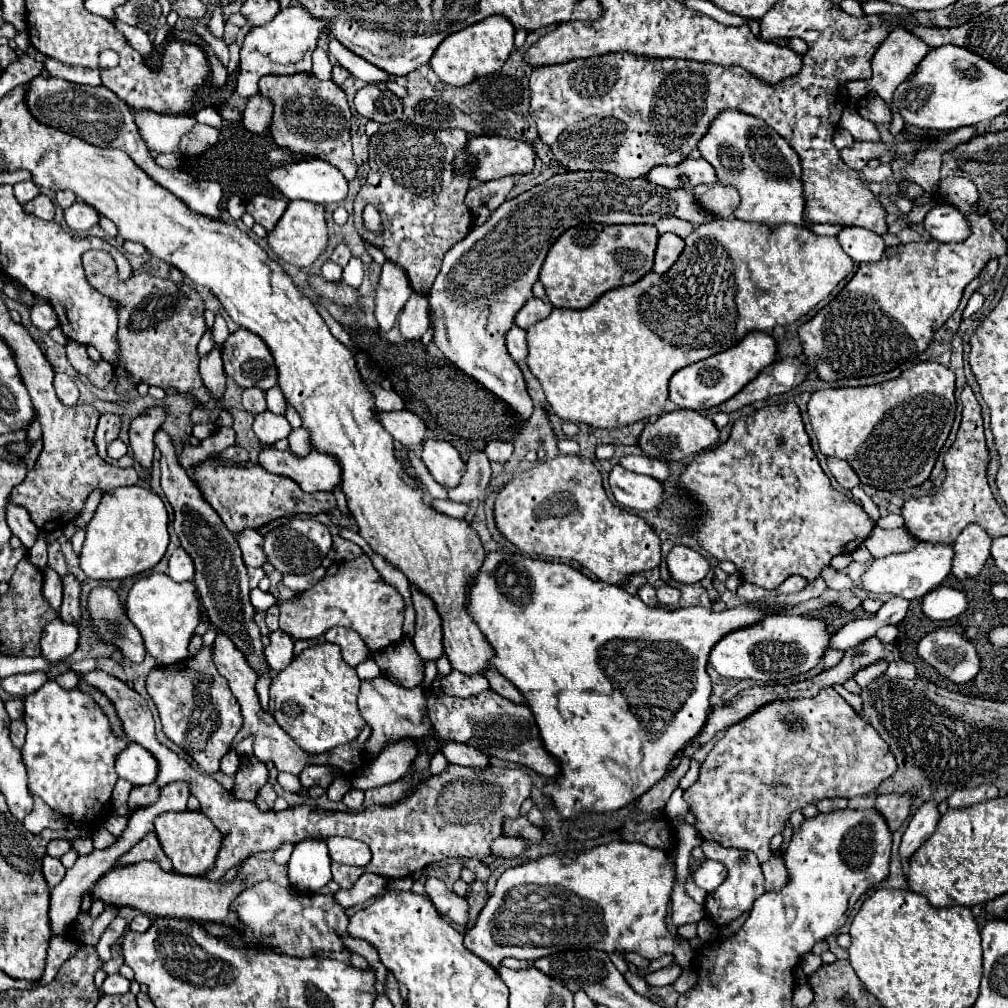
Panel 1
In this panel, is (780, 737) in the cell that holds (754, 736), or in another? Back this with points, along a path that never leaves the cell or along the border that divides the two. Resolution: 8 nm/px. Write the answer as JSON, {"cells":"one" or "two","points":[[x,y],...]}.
{"cells":"one","points":[[767,740]]}

